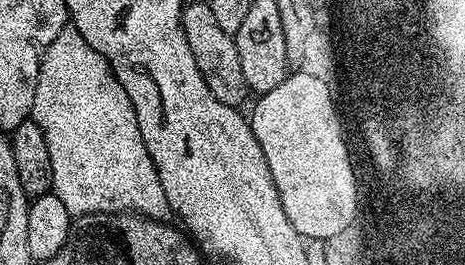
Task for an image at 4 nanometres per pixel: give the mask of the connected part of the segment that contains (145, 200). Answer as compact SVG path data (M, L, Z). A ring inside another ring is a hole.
M67 27L52 39L52 43L44 51L42 62L38 68L38 82L36 83L36 95L32 103L30 117L44 131L44 143L48 143L48 155L52 159L52 179L49 184L52 192L68 207L68 211L75 218L83 217L89 213L108 213L117 215L133 211L135 214L150 218L151 221L161 222L171 216L170 204L164 195L164 187L160 187L160 175L152 163L152 155L148 155L148 147L144 147L144 139L140 135L140 127L136 123L136 111L132 107L132 99L128 99L128 91L124 91L122 84L116 79L116 75L111 71L110 64L104 59L100 51L96 51L72 27Z

